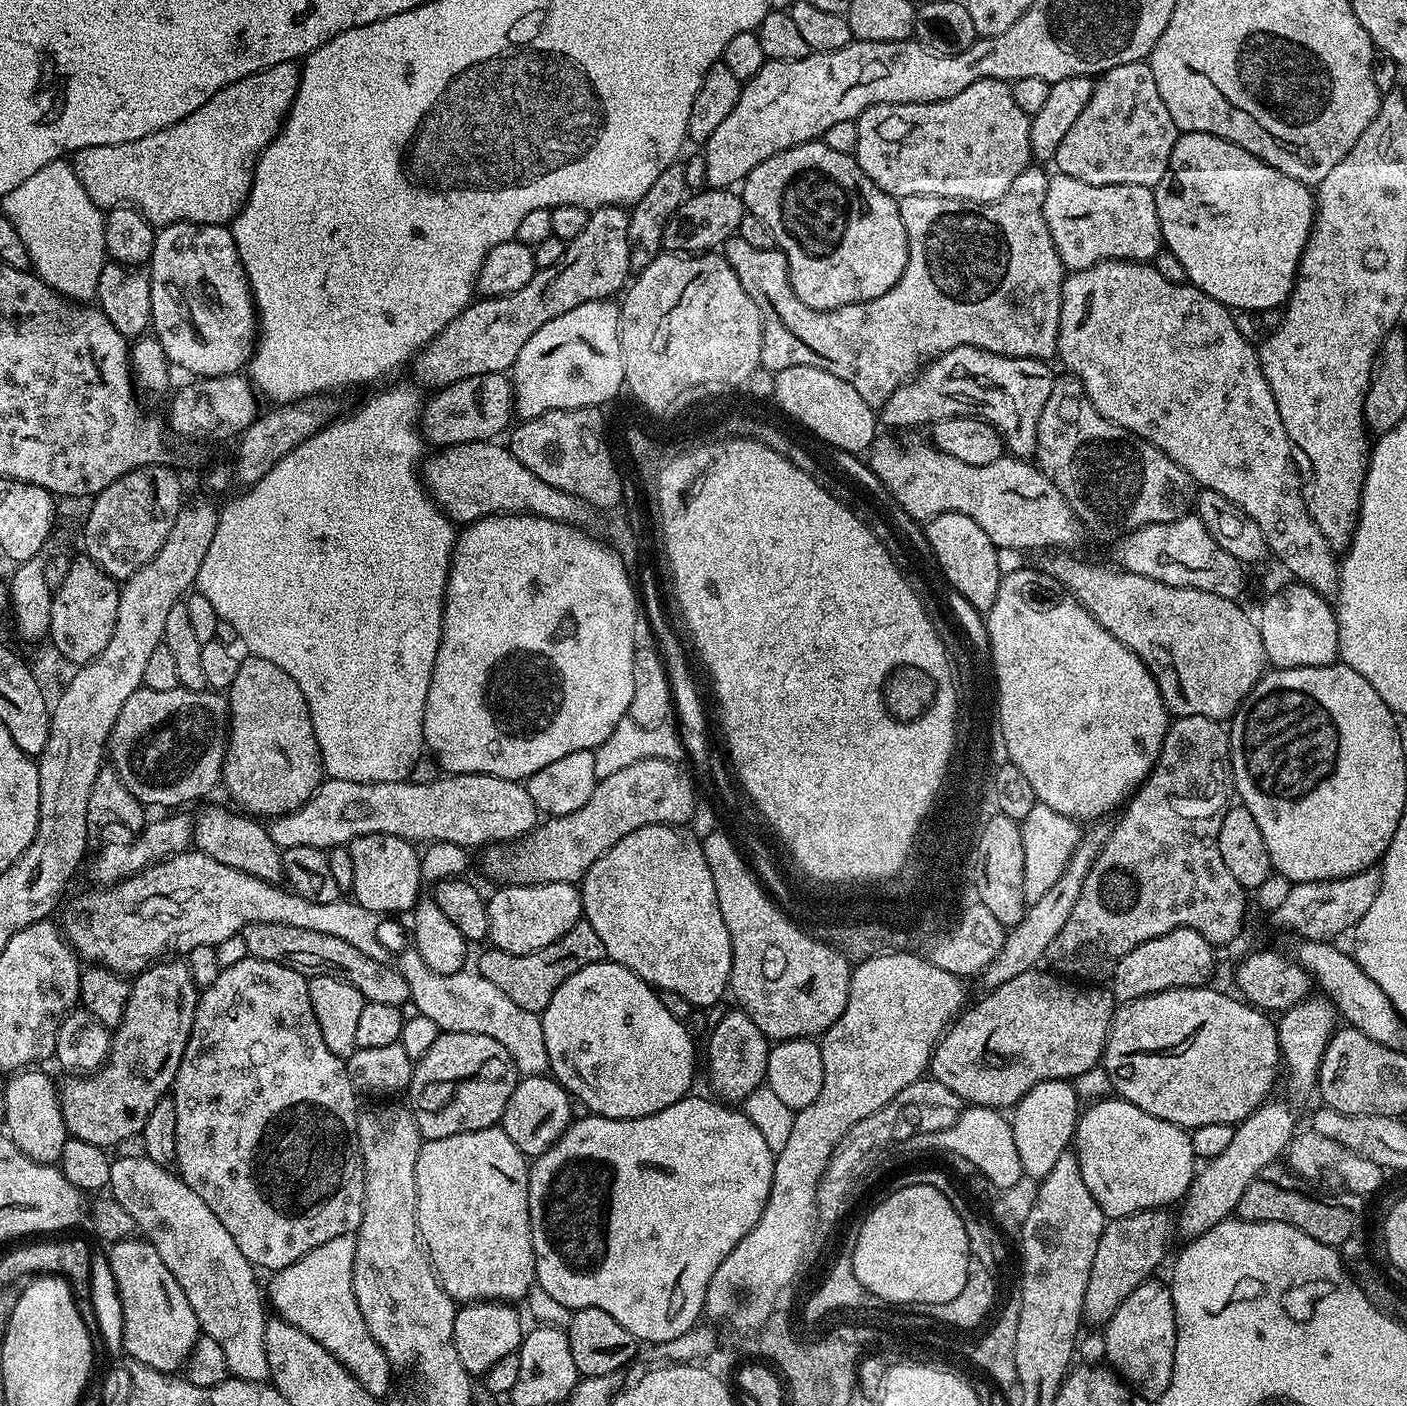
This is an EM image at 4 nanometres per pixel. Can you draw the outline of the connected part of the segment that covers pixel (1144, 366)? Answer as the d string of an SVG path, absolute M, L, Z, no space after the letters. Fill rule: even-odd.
M1102 260L1089 268L1078 268L1069 271L1064 277L1062 286L1062 306L1060 307L1060 325L1058 326L1058 342L1056 350L1058 360L1065 364L1067 371L1082 382L1094 410L1102 414L1110 422L1122 426L1133 432L1138 438L1150 442L1159 452L1166 453L1188 479L1195 482L1201 489L1209 488L1222 498L1234 502L1254 522L1258 522L1258 530L1268 543L1269 553L1280 559L1280 564L1289 572L1289 577L1295 578L1299 583L1306 584L1325 598L1335 597L1340 586L1340 564L1334 555L1332 547L1326 542L1322 530L1313 522L1308 512L1306 492L1300 489L1300 476L1296 473L1296 464L1292 461L1294 445L1286 434L1286 426L1282 426L1282 418L1278 414L1278 406L1274 402L1274 394L1270 394L1270 386L1262 374L1260 357L1257 349L1240 333L1236 320L1231 311L1210 298L1193 284L1175 284L1166 282L1162 274L1148 262L1135 260Z

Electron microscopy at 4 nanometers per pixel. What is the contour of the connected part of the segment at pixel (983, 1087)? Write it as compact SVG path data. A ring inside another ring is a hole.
M1040 971L1018 974L1018 978L1010 978L1010 982L984 994L988 996L982 997L973 1008L965 1007L952 1021L932 1052L931 1079L942 1082L946 1090L954 1090L961 1102L967 1102L977 1108L1008 1110L1029 1090L1038 1086L1038 1082L1072 1082L1076 1077L1097 1067L1101 1063L1108 1041L1112 1013L1118 1007L1116 997L1107 987L1081 986L1051 971Z

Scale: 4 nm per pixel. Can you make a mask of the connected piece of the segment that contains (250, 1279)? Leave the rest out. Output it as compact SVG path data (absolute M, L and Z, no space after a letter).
M145 1155L138 1158L117 1157L111 1166L111 1182L108 1190L111 1197L132 1216L135 1227L139 1231L142 1230L141 1235L148 1243L155 1246L170 1274L178 1278L178 1286L182 1286L186 1302L190 1302L190 1310L194 1310L194 1318L198 1318L201 1333L214 1338L214 1342L222 1346L222 1354L226 1354L229 1373L238 1380L267 1381L269 1375L264 1331L268 1320L266 1315L264 1316L266 1300L262 1295L262 1284L256 1281L257 1269L238 1249L234 1238L230 1237L230 1232L222 1226L222 1222L218 1221L206 1202L186 1186L177 1173Z

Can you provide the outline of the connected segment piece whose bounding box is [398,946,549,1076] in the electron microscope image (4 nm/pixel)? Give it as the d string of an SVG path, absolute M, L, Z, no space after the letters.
M414 946L400 956L398 970L406 978L406 986L410 986L410 1001L418 1006L420 1014L432 1018L441 1032L457 1032L458 1034L486 1034L486 1038L494 1038L494 1042L502 1042L510 1054L510 1058L516 1063L517 1073L524 1076L542 1076L549 1071L548 1055L546 1054L546 1038L542 1034L542 1022L540 1016L530 1010L522 1010L515 1002L510 1002L494 982L486 982L480 973L475 970L463 970L443 976L435 973L419 956L419 952Z

